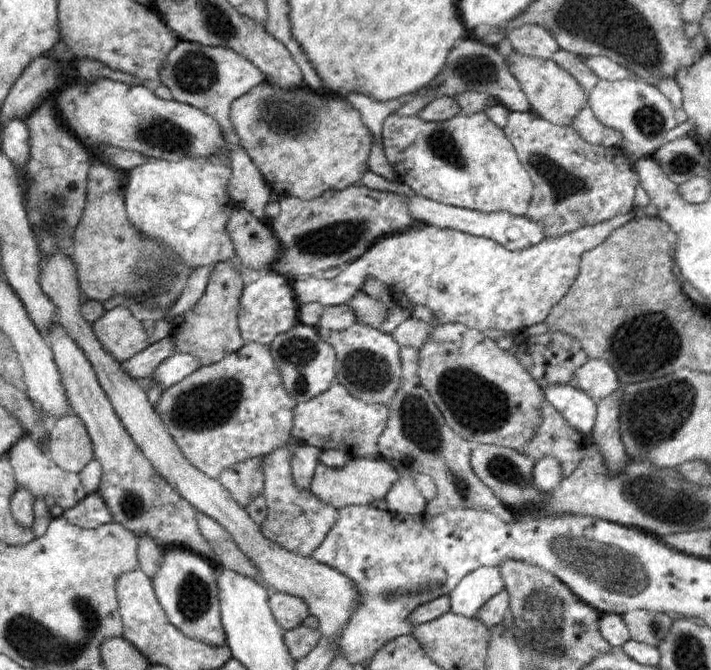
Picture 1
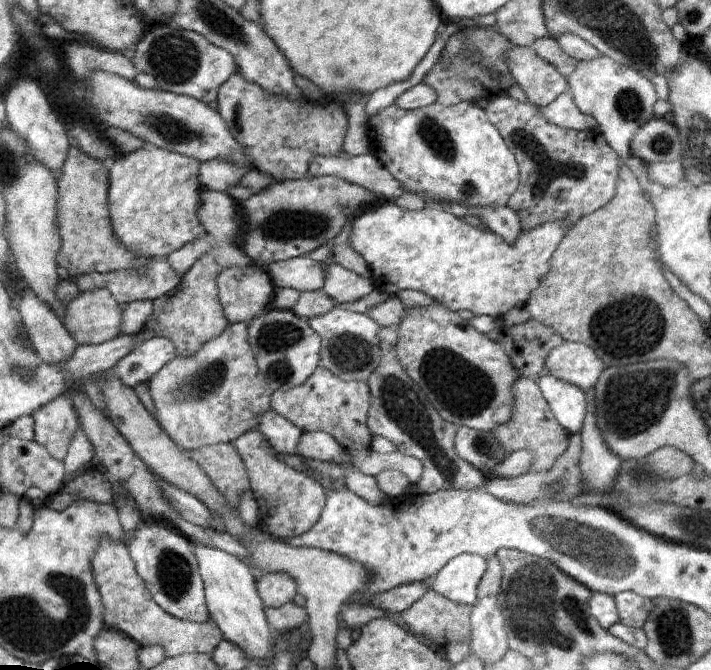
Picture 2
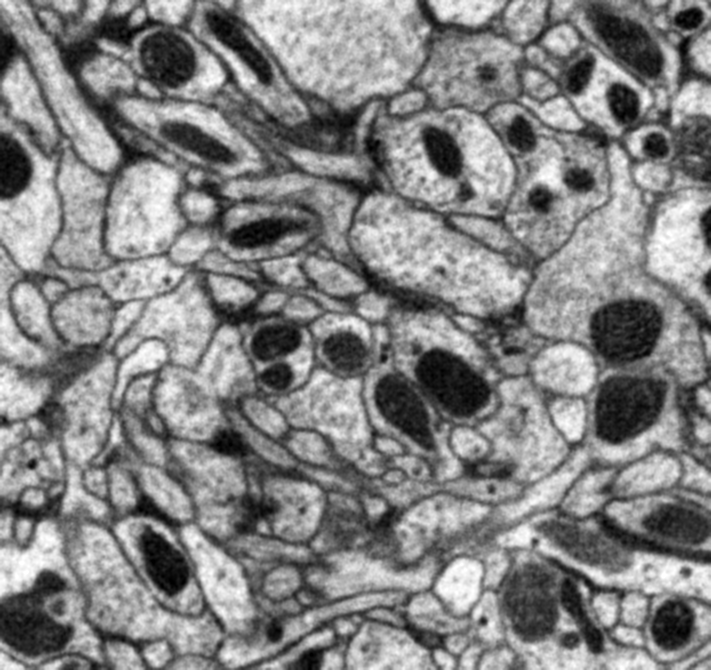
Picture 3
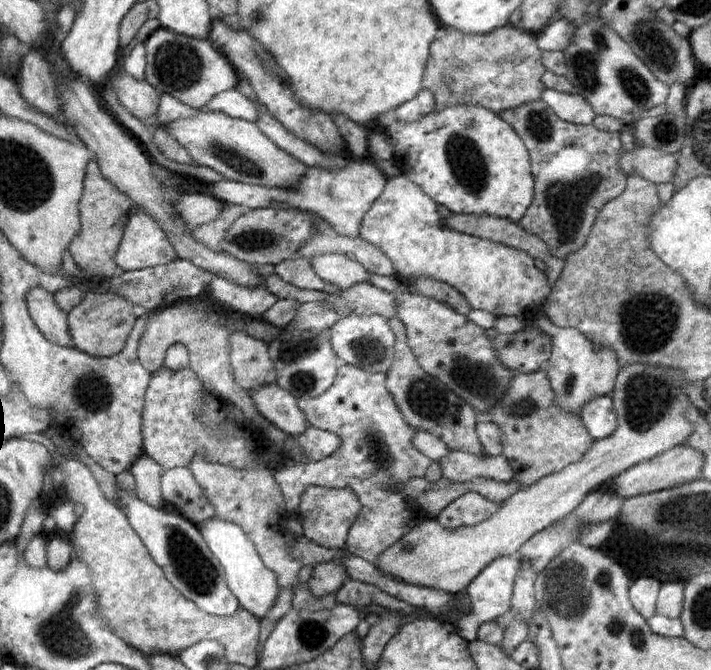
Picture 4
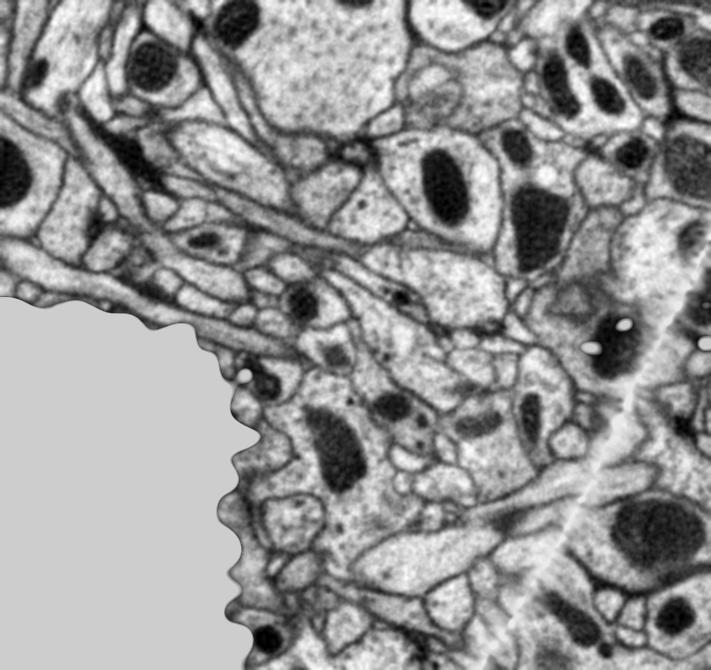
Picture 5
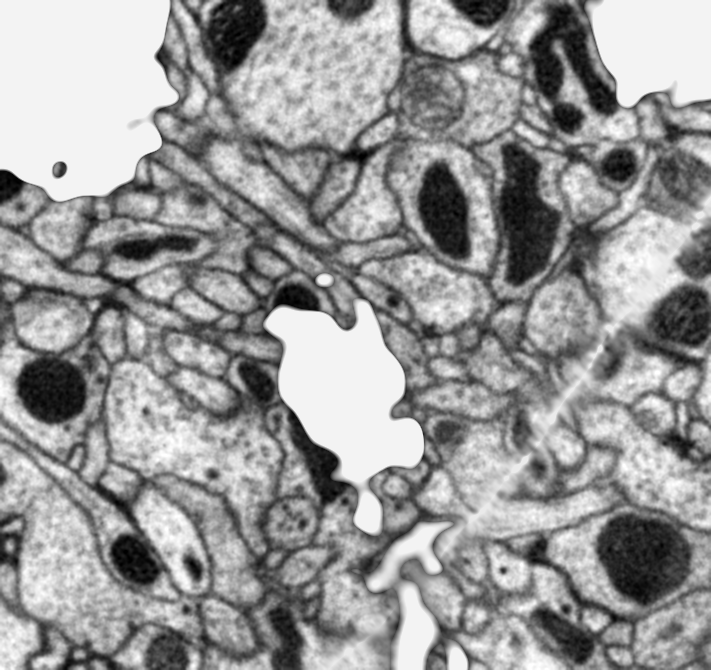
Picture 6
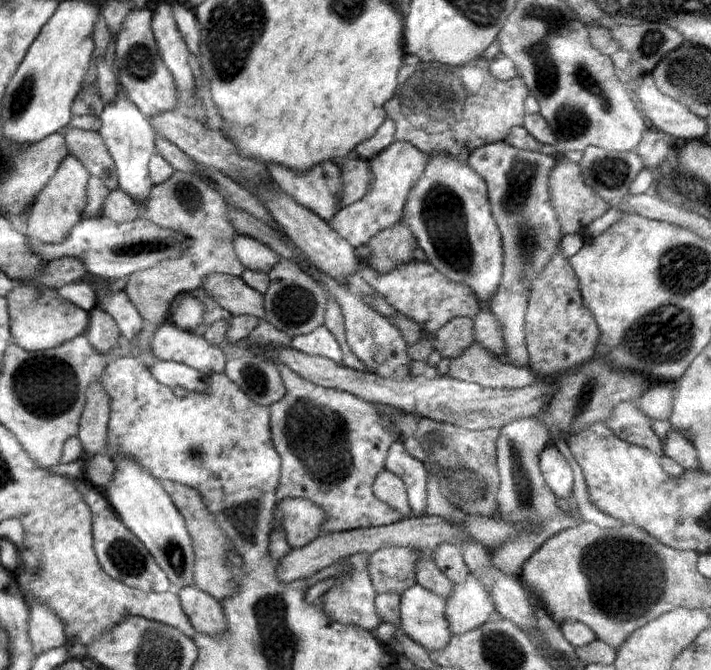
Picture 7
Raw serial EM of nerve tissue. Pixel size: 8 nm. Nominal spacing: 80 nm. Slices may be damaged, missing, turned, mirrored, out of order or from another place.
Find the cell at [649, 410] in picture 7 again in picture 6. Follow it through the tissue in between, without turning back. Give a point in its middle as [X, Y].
[680, 387]

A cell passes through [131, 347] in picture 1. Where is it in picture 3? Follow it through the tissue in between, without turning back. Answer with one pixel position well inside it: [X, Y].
[84, 319]

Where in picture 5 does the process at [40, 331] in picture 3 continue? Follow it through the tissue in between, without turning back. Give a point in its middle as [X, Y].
[1, 288]

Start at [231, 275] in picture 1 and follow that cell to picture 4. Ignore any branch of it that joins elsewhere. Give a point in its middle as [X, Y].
[202, 330]

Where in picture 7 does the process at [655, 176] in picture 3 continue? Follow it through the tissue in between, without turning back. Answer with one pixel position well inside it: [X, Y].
[576, 206]

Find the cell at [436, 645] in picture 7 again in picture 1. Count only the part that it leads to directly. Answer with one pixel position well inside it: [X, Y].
[481, 584]

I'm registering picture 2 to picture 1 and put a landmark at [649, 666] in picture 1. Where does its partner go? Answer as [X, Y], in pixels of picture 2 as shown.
[636, 647]

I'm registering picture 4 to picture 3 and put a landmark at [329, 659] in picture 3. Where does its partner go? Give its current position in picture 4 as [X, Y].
[368, 658]

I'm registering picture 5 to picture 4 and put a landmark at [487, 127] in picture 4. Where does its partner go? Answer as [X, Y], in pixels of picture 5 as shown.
[464, 139]

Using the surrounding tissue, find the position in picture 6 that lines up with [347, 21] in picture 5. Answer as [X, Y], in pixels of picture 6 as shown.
[347, 24]

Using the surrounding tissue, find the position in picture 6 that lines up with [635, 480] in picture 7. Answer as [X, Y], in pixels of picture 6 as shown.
[648, 467]

